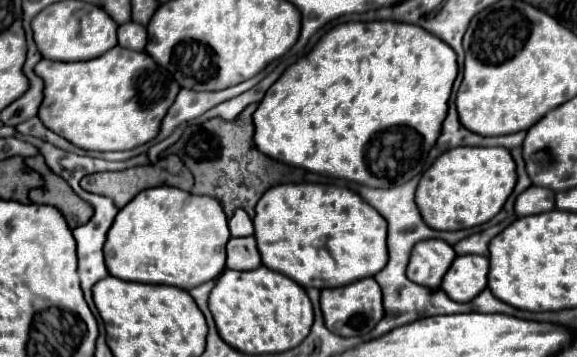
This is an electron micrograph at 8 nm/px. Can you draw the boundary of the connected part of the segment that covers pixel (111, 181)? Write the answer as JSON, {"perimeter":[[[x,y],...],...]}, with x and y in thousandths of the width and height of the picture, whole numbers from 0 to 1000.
{"perimeter":[[[295,434],[288,445],[277,445],[267,462],[253,462],[253,468],[232,468],[232,473],[218,473],[218,479],[205,479],[205,485],[159,485],[159,490],[149,490],[139,507],[139,524],[146,535],[191,552],[198,563],[198,574],[205,574],[205,585],[211,585],[246,529],[260,529],[260,524],[274,524],[274,518],[295,518],[295,524],[308,524],[308,529],[329,535],[333,513],[336,507],[333,507],[333,485],[326,479],[326,468],[305,434]]]}

